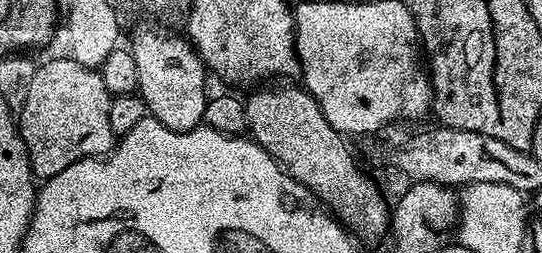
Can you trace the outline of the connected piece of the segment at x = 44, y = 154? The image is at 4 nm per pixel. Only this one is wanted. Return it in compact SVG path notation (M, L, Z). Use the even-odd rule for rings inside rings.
M48 57L46 61L36 65L29 96L25 96L25 104L17 111L19 135L27 149L31 172L39 180L65 172L65 168L77 164L77 160L102 158L114 150L117 141L113 128L109 128L109 104L113 95L105 88L105 80L101 80L98 69L77 64L77 60Z

